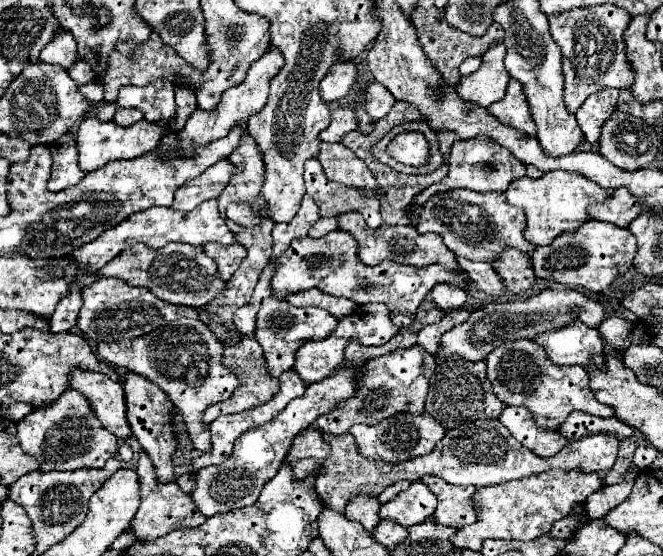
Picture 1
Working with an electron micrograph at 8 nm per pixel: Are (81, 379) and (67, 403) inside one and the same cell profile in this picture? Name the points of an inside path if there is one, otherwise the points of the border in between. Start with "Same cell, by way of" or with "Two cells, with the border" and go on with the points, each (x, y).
Two cells, with the border (69, 387), (85, 396), (99, 423), (102, 423), (106, 430), (115, 434), (119, 439)

